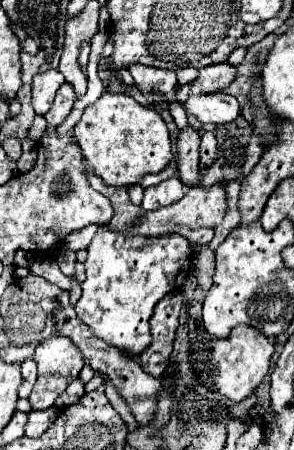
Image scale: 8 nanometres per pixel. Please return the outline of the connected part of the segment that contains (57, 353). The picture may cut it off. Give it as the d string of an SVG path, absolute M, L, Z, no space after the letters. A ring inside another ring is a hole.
M50 336L36 346L32 358L38 366L38 380L28 400L32 402L34 410L52 408L56 398L84 366L80 360L80 350L64 336Z

